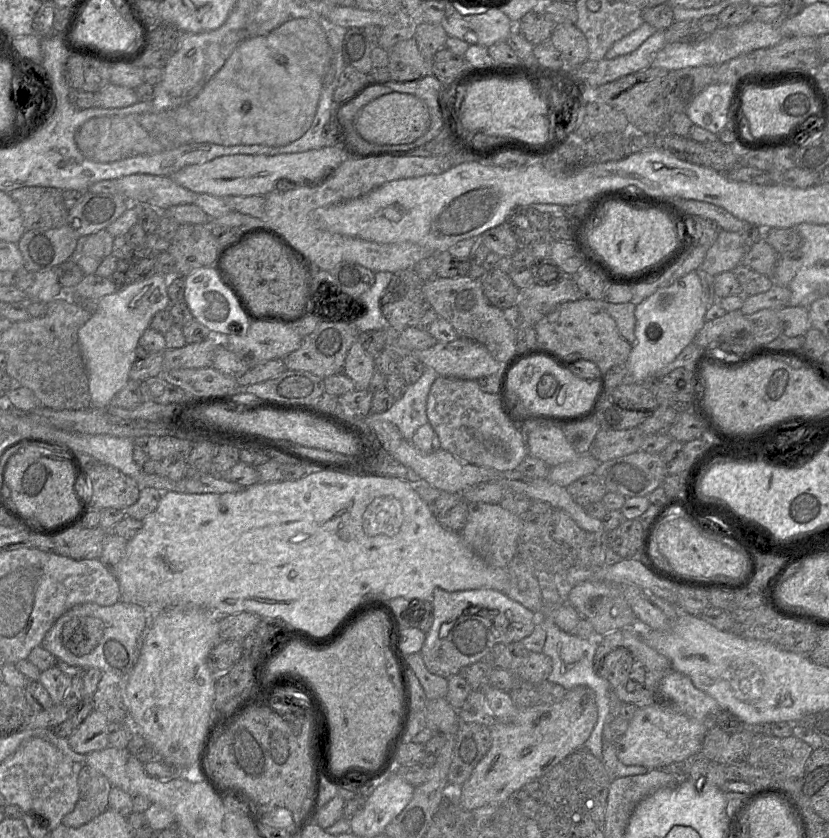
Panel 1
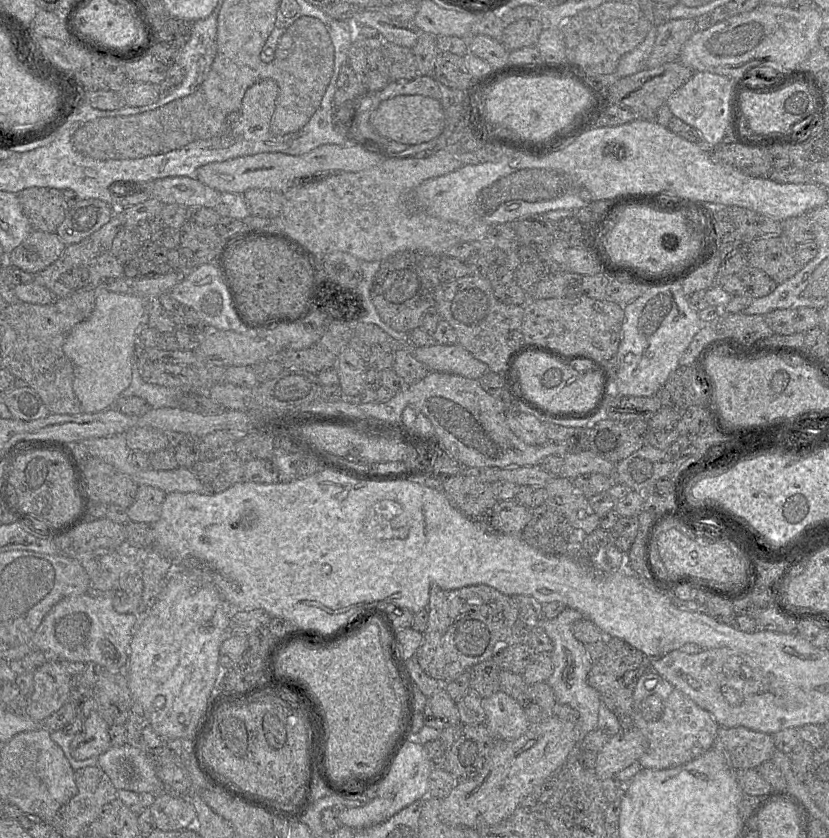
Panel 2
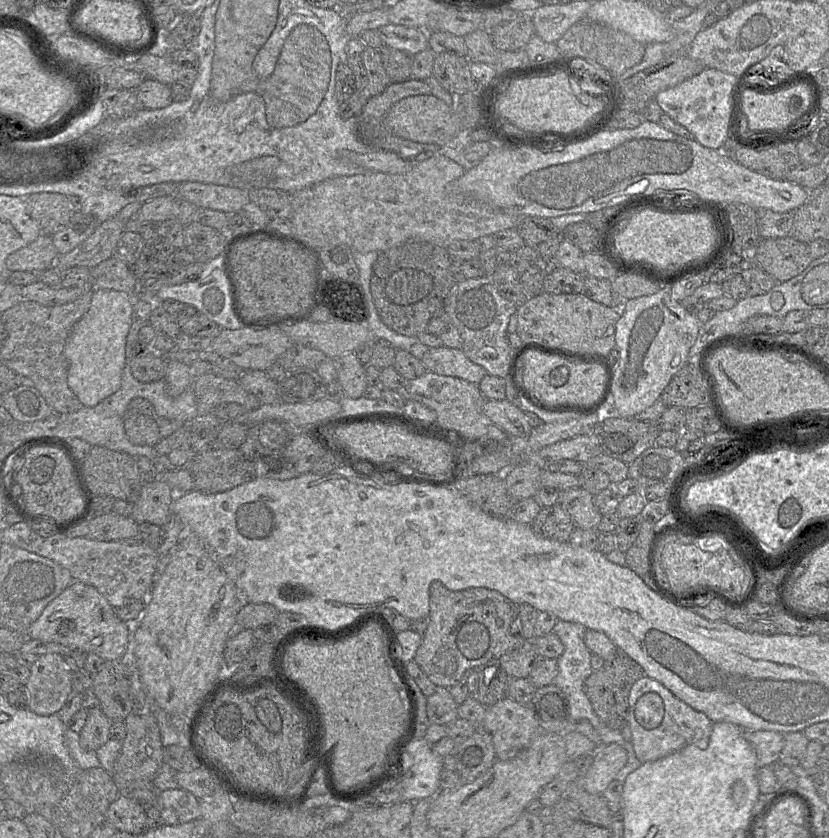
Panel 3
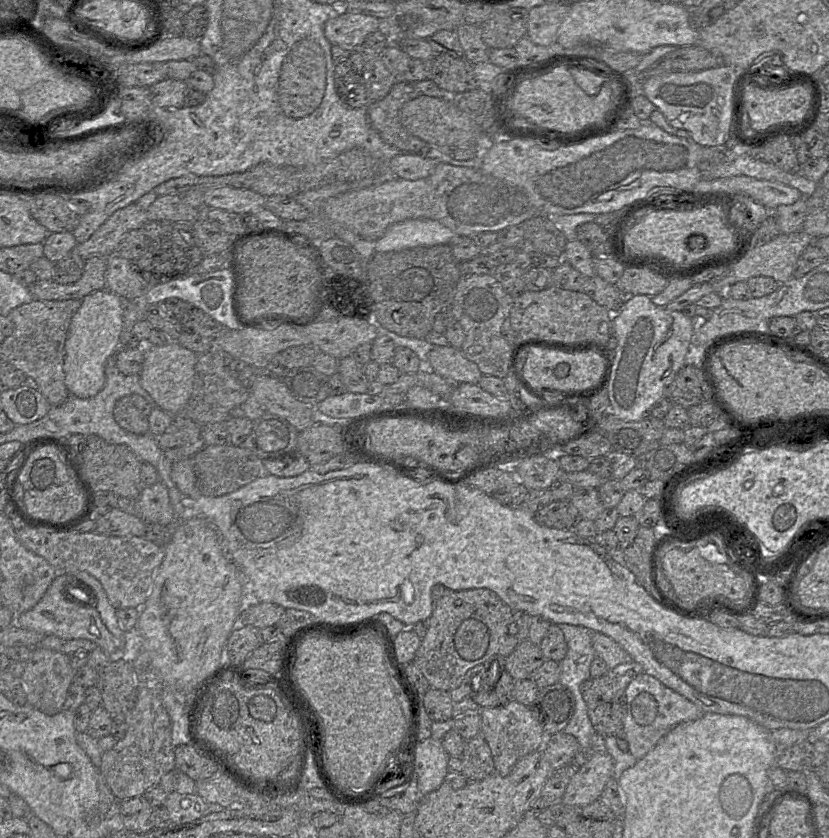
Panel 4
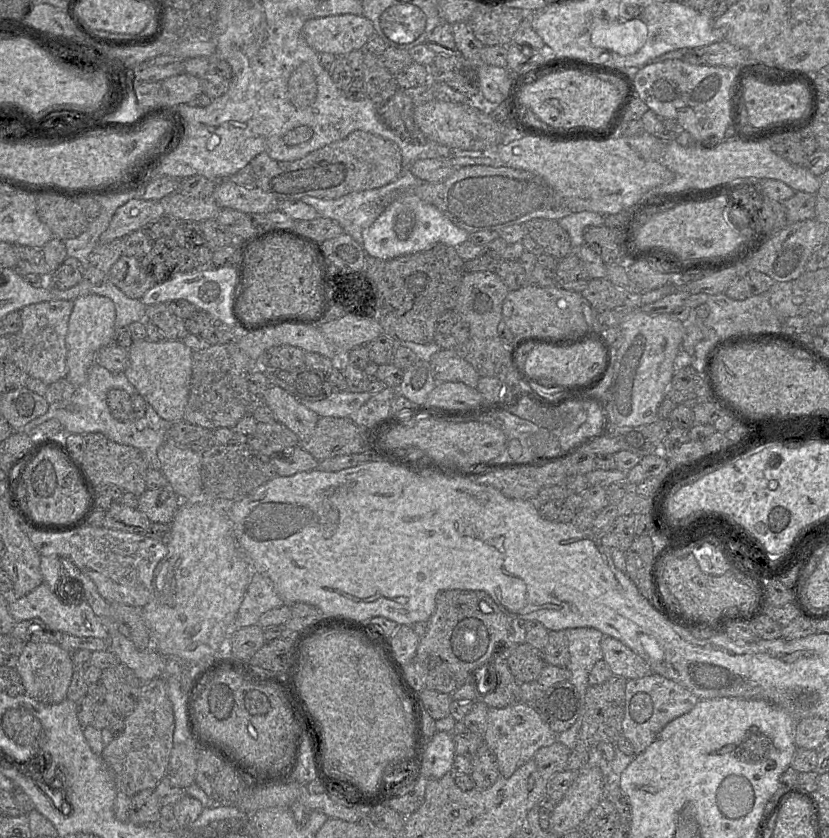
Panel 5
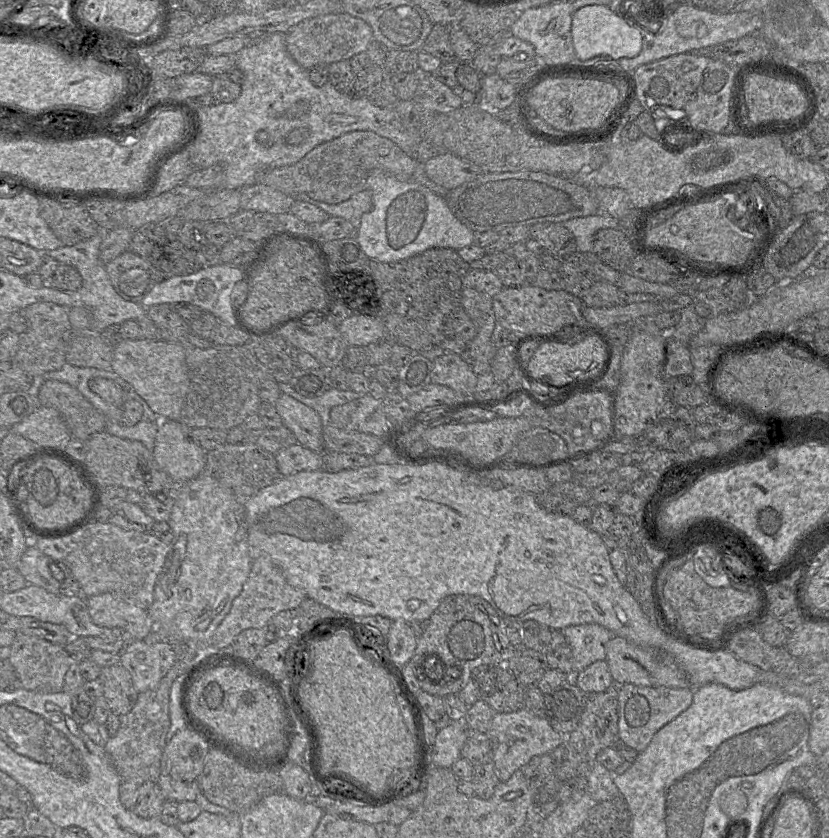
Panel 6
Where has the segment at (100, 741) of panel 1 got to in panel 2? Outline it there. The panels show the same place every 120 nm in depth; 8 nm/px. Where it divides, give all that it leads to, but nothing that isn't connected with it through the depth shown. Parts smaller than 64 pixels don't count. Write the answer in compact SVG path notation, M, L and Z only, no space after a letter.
M97 711L91 712L82 730L73 736L70 745L72 756L77 760L86 760L107 751L112 746L109 727Z

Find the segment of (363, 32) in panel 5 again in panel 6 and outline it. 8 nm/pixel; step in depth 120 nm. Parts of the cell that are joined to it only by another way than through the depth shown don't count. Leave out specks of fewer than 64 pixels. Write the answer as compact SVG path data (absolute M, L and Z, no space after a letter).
M332 12L306 18L285 33L286 46L292 57L304 68L330 65L349 60L355 54L366 51L374 39L371 26L363 19L346 12Z

